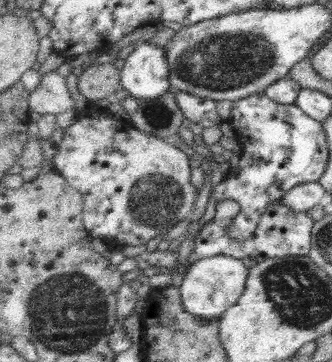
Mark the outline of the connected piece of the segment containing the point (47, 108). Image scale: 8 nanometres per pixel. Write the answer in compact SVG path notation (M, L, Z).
M57 70L46 73L42 82L30 97L31 112L41 115L65 113L65 111L77 110L77 99L71 93L67 78Z

